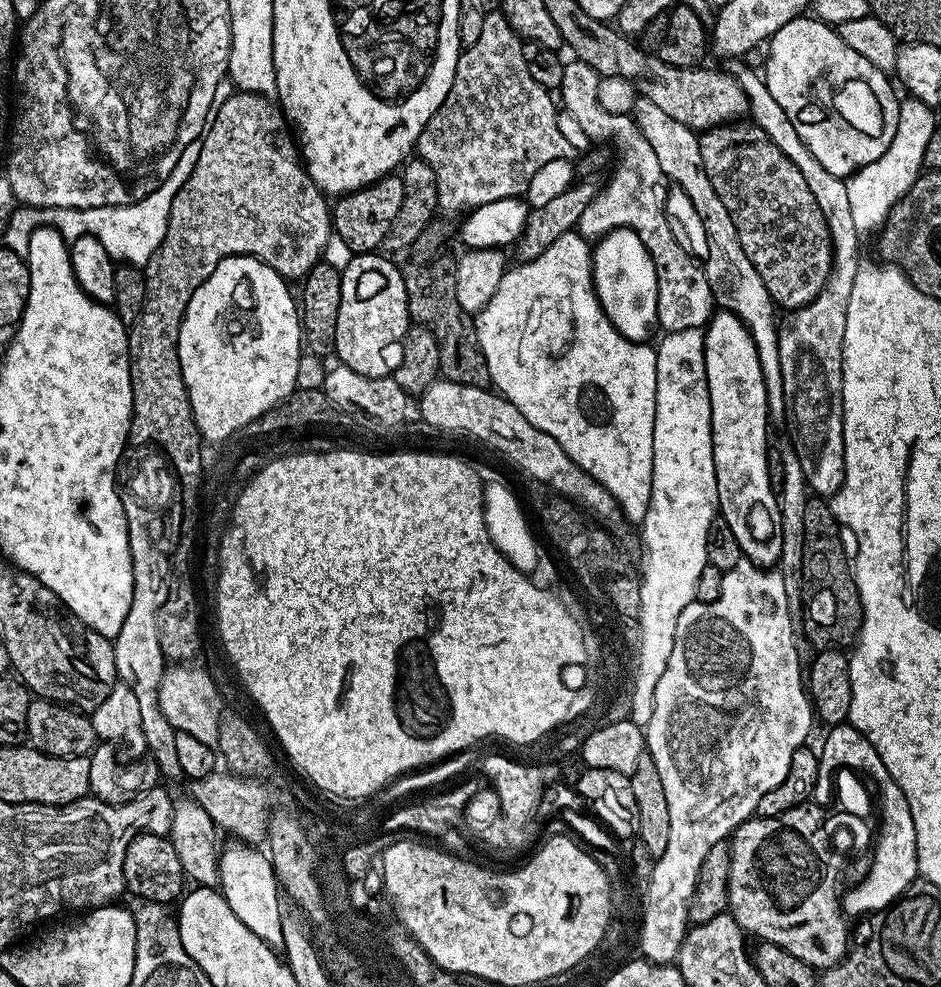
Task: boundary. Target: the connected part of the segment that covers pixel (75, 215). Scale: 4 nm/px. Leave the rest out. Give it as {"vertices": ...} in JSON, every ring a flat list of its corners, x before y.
{"vertices":[[187,167,175,168,149,196,133,204,97,208,17,207,2,233,3,247,21,254,27,253,30,234,34,234,36,228,56,228,58,234,62,234,62,238,69,242,78,239,79,236,98,238,98,242,106,246,106,254,110,254,113,261,147,266,150,258,158,250,162,238,166,238,172,203,178,190,182,190,188,173]]}

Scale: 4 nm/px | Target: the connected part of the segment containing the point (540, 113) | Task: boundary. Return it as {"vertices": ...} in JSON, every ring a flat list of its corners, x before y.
{"vertices":[[499,10,487,13,478,42,461,51,450,94,446,94,442,106,416,140,415,155,425,160,436,175,441,213,463,213,465,209,477,208,486,202,498,202,511,196,523,197,530,186,530,178,534,178,546,162,567,160,573,155,570,142,566,142,558,131,558,104,554,96,552,101,552,96,549,89,538,86,538,82,530,78,526,58,522,58,522,41,510,22,506,22,504,13]]}

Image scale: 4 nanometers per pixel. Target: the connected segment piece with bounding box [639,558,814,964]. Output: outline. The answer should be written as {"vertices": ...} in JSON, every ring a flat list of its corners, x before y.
{"vertices":[[742,558,738,562,738,566,734,566,724,574,722,578,722,594,709,604,692,603,686,606,686,610,682,610,682,614,678,614,678,630,674,630,674,650,670,650,670,662,666,662,666,670,662,674,662,678,658,682,658,690,654,690,654,710,650,722,646,725,646,750,654,758,654,766,658,766,658,774,662,778,662,790,666,790,666,802,670,805,670,843,666,846,666,854,657,857,653,863,652,870,649,872,649,879,646,888,646,902,644,904,644,914,642,916,642,928,640,930,640,950,639,952,645,959,651,961,652,964,672,964,680,953,681,944,684,941,685,934,690,926,688,918,688,906,692,900,693,890,696,889,697,882,700,878,700,870,702,866,702,858,706,858,706,854,710,851,710,846,727,841,731,833,735,832,739,824,744,823,745,820,753,819,758,801,762,799,762,794,766,794,770,790,774,790,774,786,778,786,778,782,782,782,782,778,786,778,786,770,790,770,790,758,795,754,799,748,805,747,808,736,808,731,814,725,814,713,812,711,812,701,808,695,806,687,806,676,802,671,802,664,800,668,800,652,796,649,796,632,792,629,792,612,794,612,793,605,788,602,788,595,786,594,786,582,784,581,784,573,779,570,769,570,767,567,755,564,753,560]]}

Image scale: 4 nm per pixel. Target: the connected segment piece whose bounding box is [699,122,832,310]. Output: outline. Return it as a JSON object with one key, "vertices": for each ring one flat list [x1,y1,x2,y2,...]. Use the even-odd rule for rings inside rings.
{"vertices":[[751,122,706,128,699,133,699,138,706,178,710,178,714,194,718,194,722,206,726,206,734,222,738,242,742,250,746,250,746,258,750,258,754,270,758,270,766,290,772,295,773,305,780,307,781,304,787,310,806,306,820,293,832,269,832,239,826,218,822,218,822,210,818,210,818,202,814,202,814,194,810,194,806,178,802,178,802,170,793,168,790,158,786,158,786,154,782,154,782,150,778,150,778,146,766,138,763,130]]}

